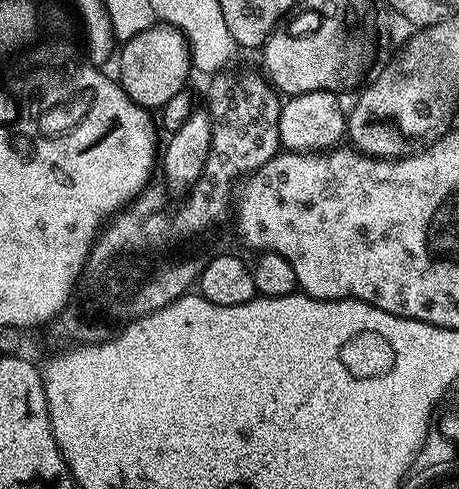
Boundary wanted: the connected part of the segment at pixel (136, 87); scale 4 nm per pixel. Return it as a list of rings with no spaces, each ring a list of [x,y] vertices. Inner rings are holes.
[[[168,25],[151,26],[145,32],[124,40],[120,44],[119,55],[120,51],[121,75],[119,74],[119,82],[123,90],[127,93],[127,97],[131,101],[138,103],[141,107],[146,109],[160,109],[167,101],[171,101],[171,97],[175,97],[175,93],[186,90],[187,84],[185,82],[189,79],[189,71],[191,72],[189,43],[185,39],[185,34],[178,27],[170,27]]]

